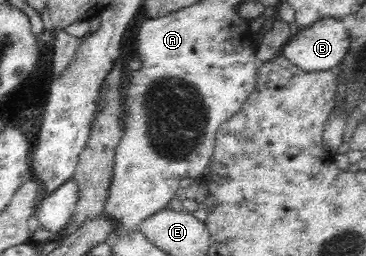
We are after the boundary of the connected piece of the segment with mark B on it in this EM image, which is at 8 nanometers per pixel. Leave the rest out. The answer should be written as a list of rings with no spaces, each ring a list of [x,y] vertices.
[[[326,17],[314,22],[312,26],[300,29],[282,47],[281,54],[296,67],[306,72],[334,70],[344,60],[350,46],[350,33],[339,18]]]

